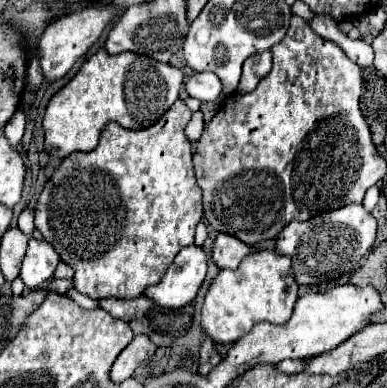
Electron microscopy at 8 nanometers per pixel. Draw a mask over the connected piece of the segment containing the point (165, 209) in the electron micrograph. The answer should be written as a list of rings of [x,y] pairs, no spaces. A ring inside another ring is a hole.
[[[176,100],[174,106],[150,128],[146,130],[126,130],[122,128],[120,124],[116,122],[110,122],[104,130],[102,130],[102,138],[100,138],[100,144],[96,150],[92,152],[72,152],[66,160],[66,164],[70,166],[64,166],[64,160],[54,168],[54,174],[52,178],[46,182],[42,194],[40,194],[40,204],[36,202],[36,208],[34,208],[34,224],[36,228],[40,230],[40,234],[44,236],[46,242],[50,242],[54,246],[54,250],[60,254],[62,262],[66,262],[72,270],[74,270],[74,288],[80,292],[80,294],[86,294],[94,300],[102,300],[102,298],[136,298],[136,296],[142,296],[148,288],[148,284],[156,284],[158,278],[162,278],[162,272],[166,272],[168,264],[174,262],[174,256],[184,248],[184,246],[190,246],[194,244],[194,228],[198,224],[198,220],[202,218],[202,192],[196,184],[196,176],[194,176],[194,166],[192,166],[192,142],[188,140],[184,128],[188,126],[192,118],[192,112],[184,106],[182,100]]]

